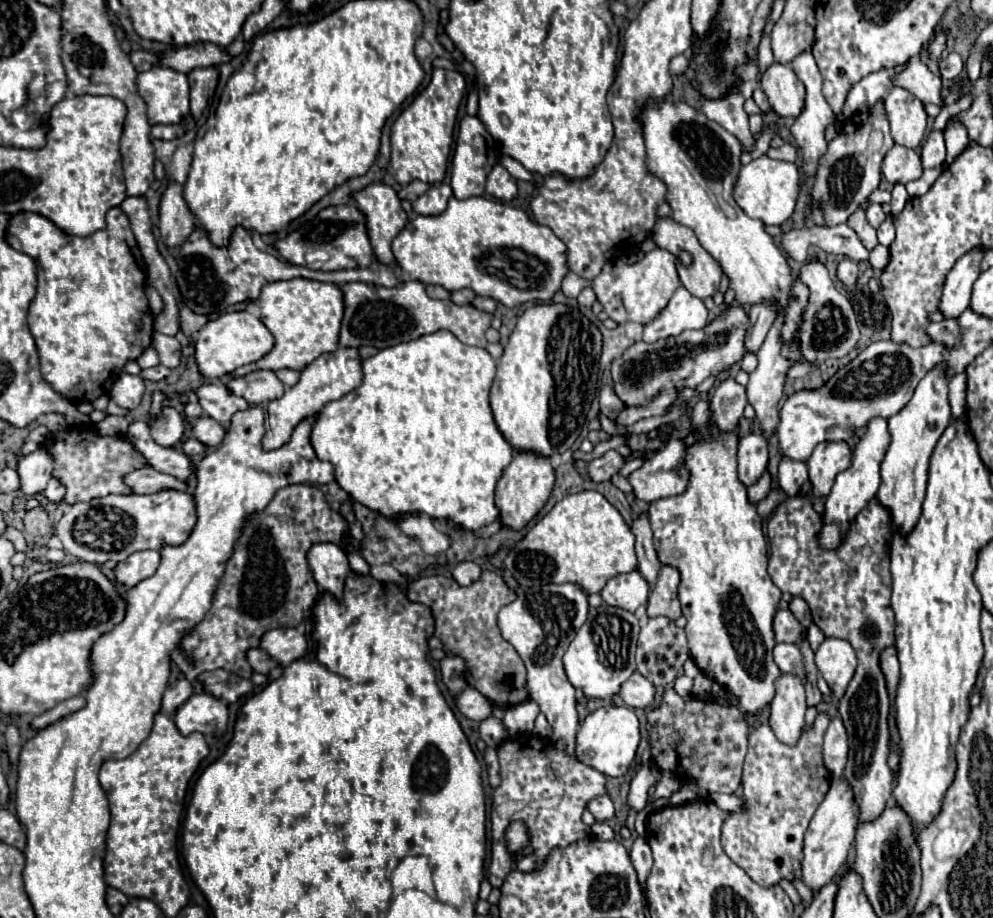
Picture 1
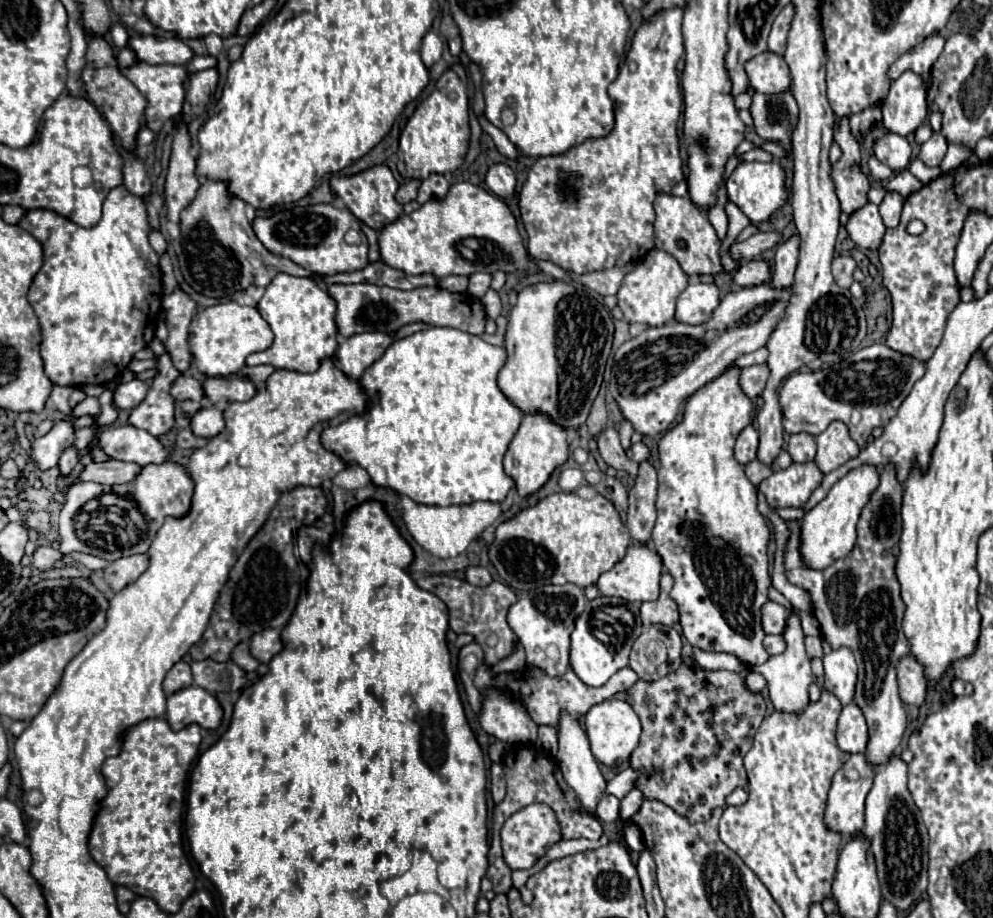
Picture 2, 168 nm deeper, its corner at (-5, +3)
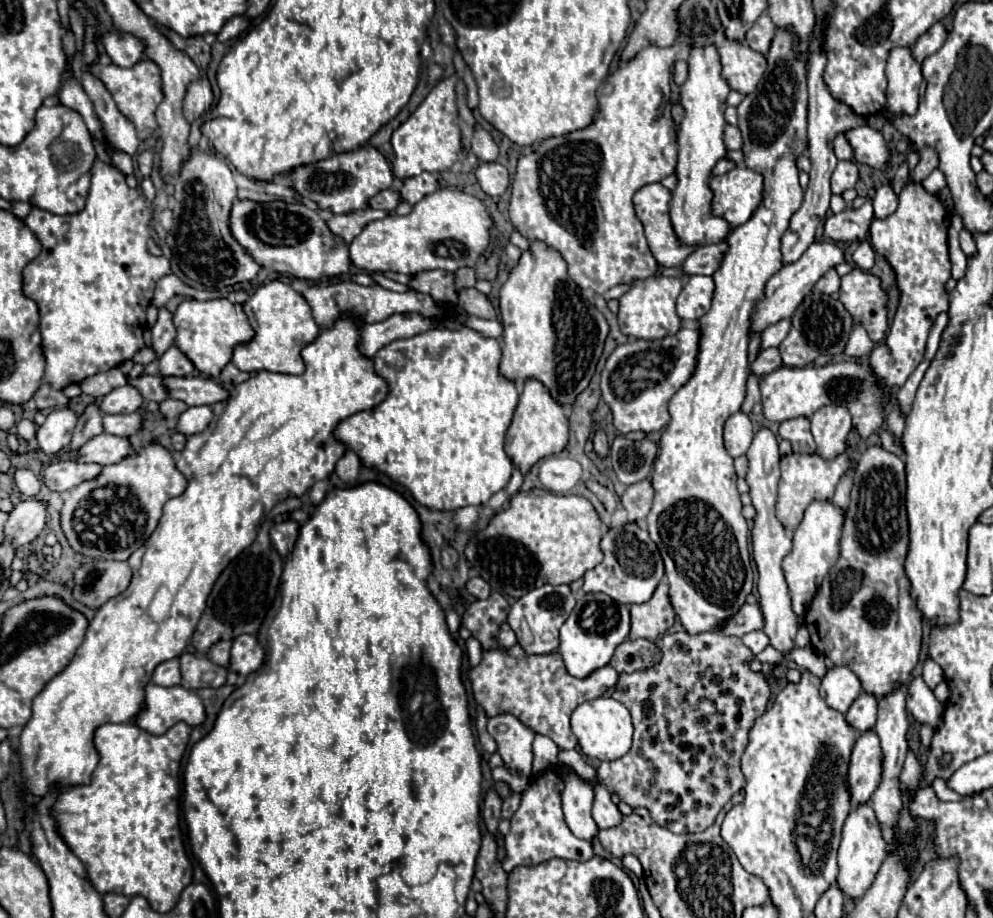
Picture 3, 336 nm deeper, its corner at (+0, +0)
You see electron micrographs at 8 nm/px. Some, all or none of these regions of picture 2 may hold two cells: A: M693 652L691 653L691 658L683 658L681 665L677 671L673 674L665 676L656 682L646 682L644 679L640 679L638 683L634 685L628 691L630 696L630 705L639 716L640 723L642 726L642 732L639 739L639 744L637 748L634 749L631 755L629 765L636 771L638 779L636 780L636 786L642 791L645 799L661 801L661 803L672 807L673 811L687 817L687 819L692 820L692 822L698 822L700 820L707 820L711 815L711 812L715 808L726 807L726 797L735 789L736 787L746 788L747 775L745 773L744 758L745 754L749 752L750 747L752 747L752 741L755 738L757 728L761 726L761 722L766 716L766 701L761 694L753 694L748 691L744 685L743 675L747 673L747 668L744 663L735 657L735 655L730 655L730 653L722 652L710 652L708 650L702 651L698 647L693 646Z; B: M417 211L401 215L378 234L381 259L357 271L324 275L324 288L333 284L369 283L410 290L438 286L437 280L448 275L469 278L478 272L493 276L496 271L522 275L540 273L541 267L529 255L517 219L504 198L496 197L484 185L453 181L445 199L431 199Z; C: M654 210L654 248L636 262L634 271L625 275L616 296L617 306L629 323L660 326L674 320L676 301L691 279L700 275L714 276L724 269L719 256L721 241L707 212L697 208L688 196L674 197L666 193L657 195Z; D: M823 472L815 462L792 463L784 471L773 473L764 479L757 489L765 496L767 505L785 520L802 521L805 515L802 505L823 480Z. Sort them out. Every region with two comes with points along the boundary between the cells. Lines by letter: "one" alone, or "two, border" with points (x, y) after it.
A: two, border (691, 657), (698, 666), (705, 670), (725, 669), (741, 673)
B: two, border (381, 257), (391, 266), (404, 270), (409, 274), (429, 273), (437, 279)
C: two, border (654, 248), (660, 248), (668, 252), (690, 279)
D: two, border (801, 508), (777, 507), (774, 510)

